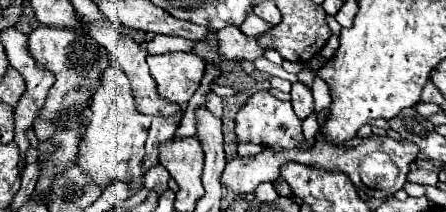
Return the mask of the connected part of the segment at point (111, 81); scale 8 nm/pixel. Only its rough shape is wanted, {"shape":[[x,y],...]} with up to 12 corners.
{"shape":[[111,59],[79,165],[103,189],[141,179],[149,115]]}

